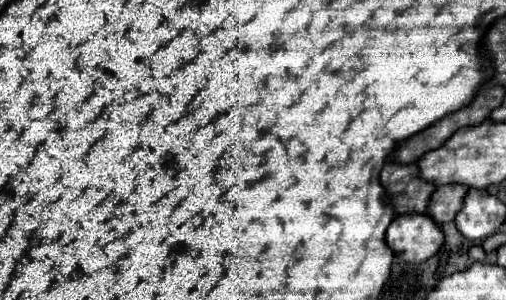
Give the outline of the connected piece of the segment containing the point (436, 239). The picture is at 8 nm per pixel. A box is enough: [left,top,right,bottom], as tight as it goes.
[387,213,445,261]

